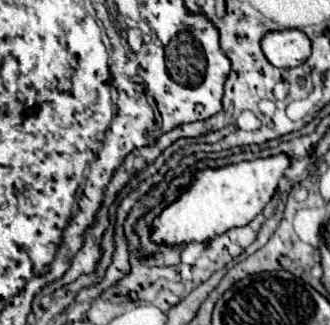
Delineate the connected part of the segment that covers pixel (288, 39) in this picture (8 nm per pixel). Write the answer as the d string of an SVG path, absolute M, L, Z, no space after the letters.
M299 29L267 33L261 41L263 53L275 67L297 67L311 55L311 41Z

